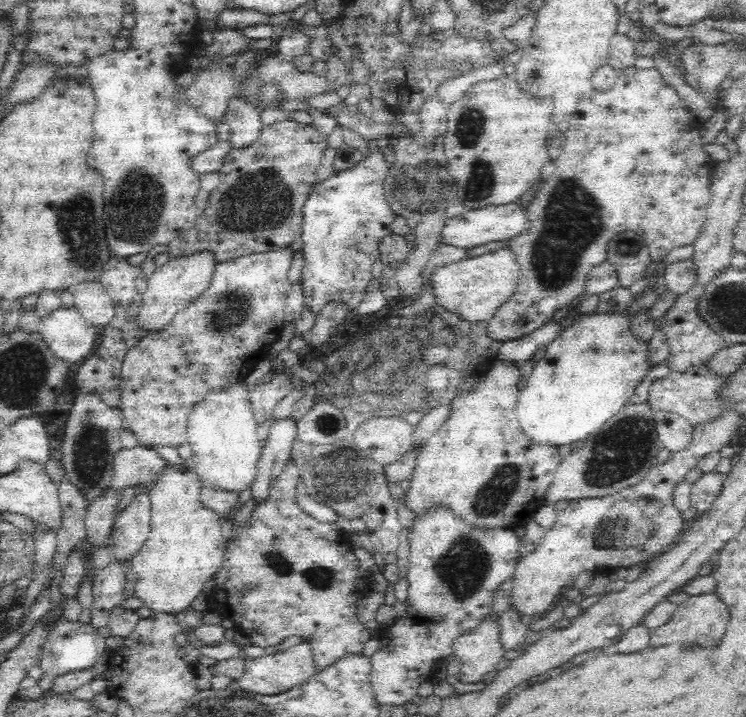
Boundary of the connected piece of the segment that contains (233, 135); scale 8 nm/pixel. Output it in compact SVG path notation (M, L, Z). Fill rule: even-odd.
M232 102L226 113L227 145L231 150L245 151L261 136L263 122L260 113L241 102Z

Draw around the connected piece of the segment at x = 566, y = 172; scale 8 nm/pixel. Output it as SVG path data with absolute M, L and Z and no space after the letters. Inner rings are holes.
M624 68L610 90L581 98L566 124L570 126L563 128L565 144L554 161L556 170L547 181L542 181L528 206L532 230L508 242L521 276L510 300L486 322L492 342L504 343L530 336L547 324L556 310L582 299L590 272L607 262L610 239L617 234L632 231L642 235L648 243L650 257L659 263L672 250L693 245L704 224L714 164L703 151L700 121L690 115L674 87L666 84L656 68Z

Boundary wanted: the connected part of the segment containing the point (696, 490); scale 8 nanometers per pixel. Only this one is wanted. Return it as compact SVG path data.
M705 472L690 484L690 508L697 514L705 514L720 496L727 474Z

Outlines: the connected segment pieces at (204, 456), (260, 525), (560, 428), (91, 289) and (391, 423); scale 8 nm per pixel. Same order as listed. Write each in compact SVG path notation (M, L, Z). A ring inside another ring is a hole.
M243 382L231 387L230 391L210 396L210 399L192 410L187 423L190 462L200 482L238 496L254 484L264 445L257 432L254 417L246 405L249 388Z
M288 457L283 464L282 470L276 477L272 490L270 490L269 500L261 506L260 509L252 512L251 518L248 520L242 532L238 536L229 540L225 546L225 561L223 562L220 572L215 575L216 587L214 589L214 600L222 600L220 604L216 604L216 610L222 618L229 618L232 620L237 628L244 636L252 640L252 644L266 648L266 646L276 646L283 642L284 638L296 636L298 642L304 643L310 649L312 654L312 662L314 670L324 672L326 668L336 664L336 662L344 659L345 657L363 656L364 646L370 639L371 631L366 628L364 623L358 620L358 600L363 596L369 596L372 592L370 590L370 579L368 574L363 574L362 569L358 566L358 560L351 552L351 541L347 537L345 525L342 523L323 523L316 520L314 517L306 515L296 503L295 494L299 484L299 470L294 461L294 457Z
M626 313L614 316L581 315L578 322L563 330L554 341L546 345L546 356L534 367L515 410L520 431L532 444L559 447L588 439L630 401L641 379L650 369L648 349L632 338L629 331L630 319Z
M98 282L78 284L71 289L75 309L94 326L108 326L114 317L115 304Z
M372 417L351 434L358 450L388 466L414 444L415 428L398 417Z

